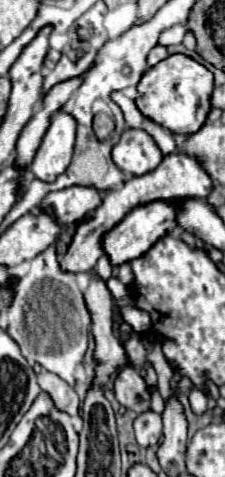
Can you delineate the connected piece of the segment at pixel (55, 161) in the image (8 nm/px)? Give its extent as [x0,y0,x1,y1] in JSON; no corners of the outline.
[32,110,76,182]

